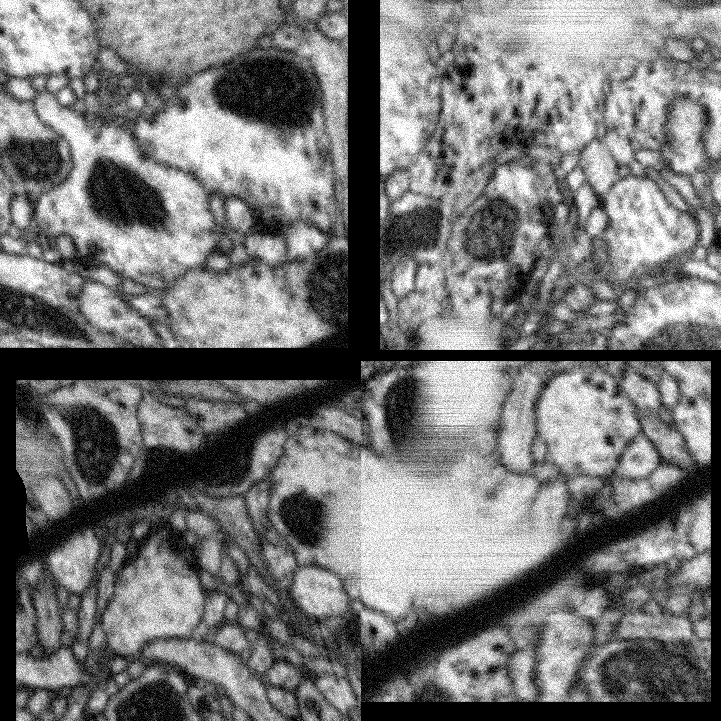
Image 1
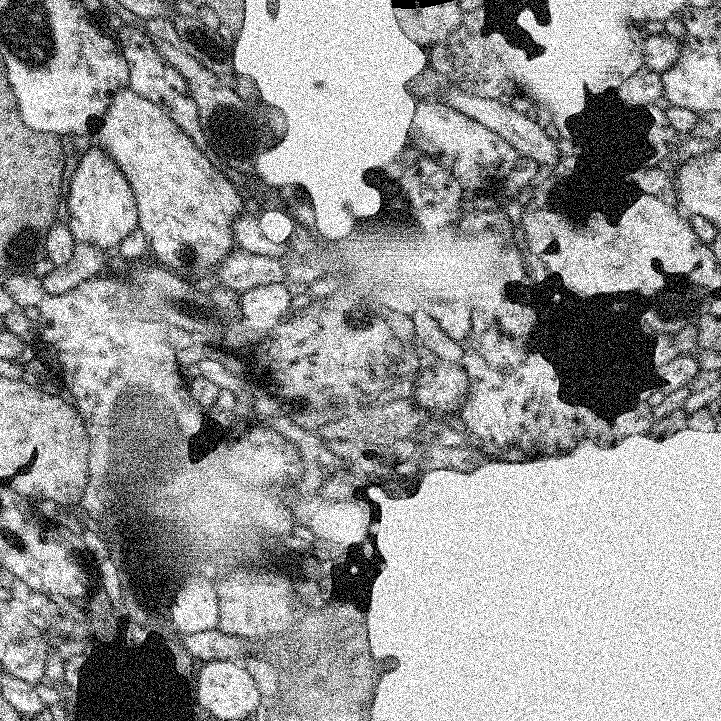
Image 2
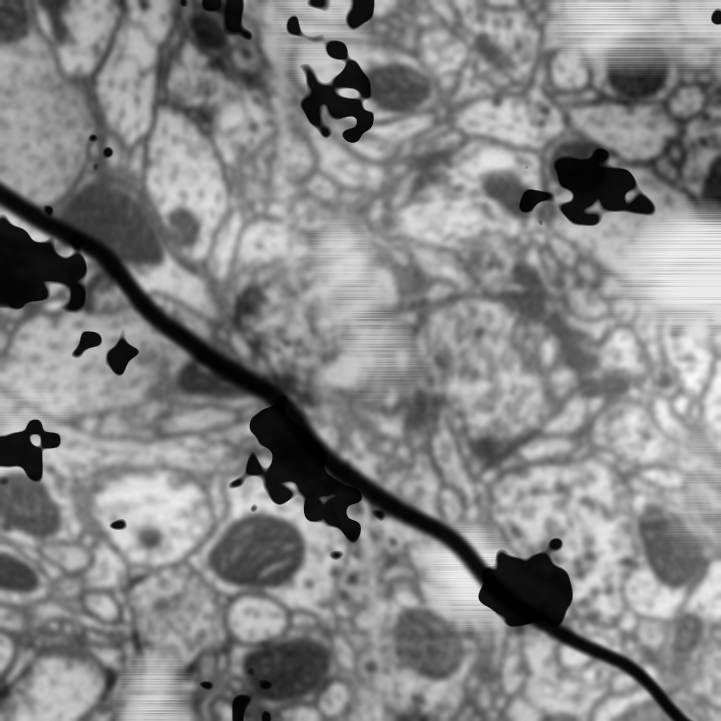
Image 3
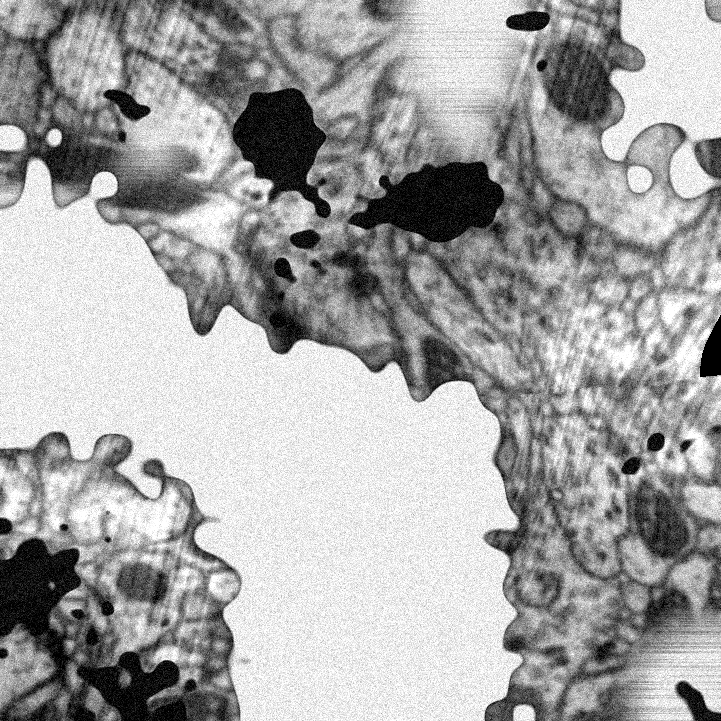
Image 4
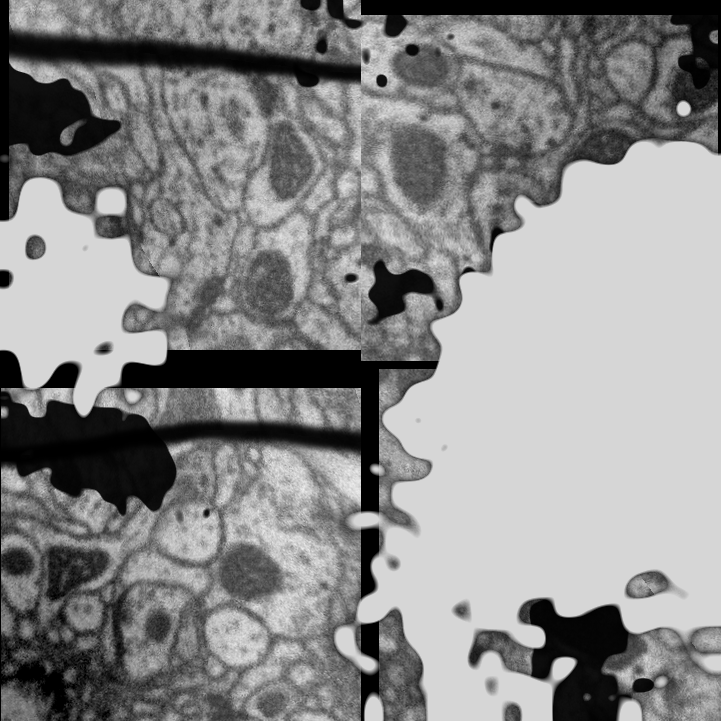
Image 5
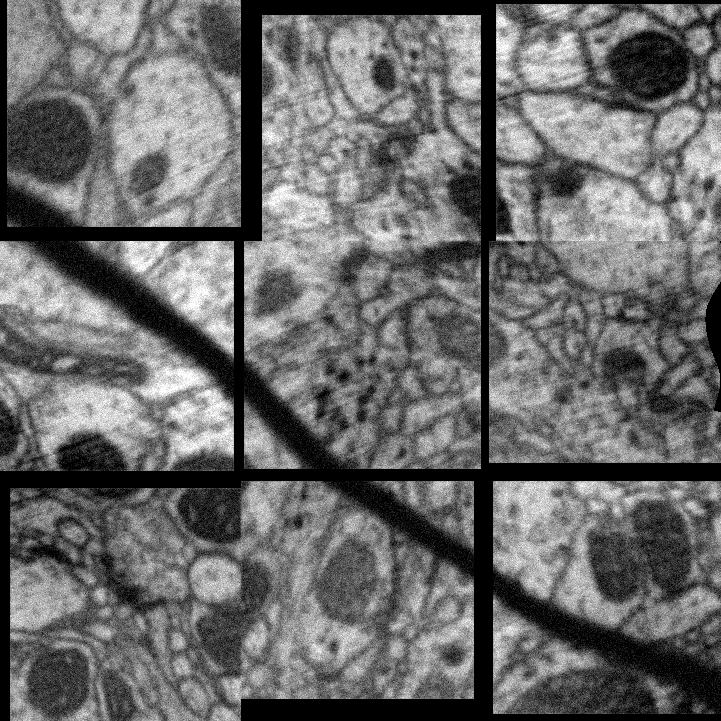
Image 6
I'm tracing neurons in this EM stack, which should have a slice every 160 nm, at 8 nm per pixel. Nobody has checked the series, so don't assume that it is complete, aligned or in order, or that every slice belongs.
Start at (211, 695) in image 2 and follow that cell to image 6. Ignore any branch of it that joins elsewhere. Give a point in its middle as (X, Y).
(214, 579)

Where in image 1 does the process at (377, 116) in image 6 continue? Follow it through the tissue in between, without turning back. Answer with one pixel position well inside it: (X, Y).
(643, 457)

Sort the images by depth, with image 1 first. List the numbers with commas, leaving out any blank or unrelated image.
1, 6, 3, 4, 5, 2

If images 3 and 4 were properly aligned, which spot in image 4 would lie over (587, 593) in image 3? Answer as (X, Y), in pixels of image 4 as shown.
(589, 547)

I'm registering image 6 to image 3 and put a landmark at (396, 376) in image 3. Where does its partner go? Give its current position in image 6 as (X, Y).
(347, 331)

